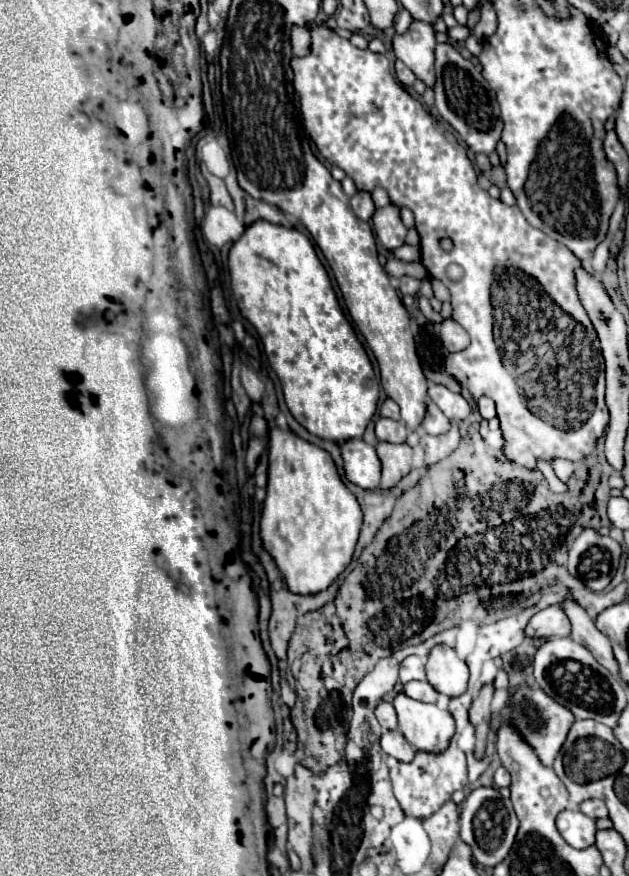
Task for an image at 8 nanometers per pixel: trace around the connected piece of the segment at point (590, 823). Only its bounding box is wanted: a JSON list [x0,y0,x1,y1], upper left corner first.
[556,808,594,848]

